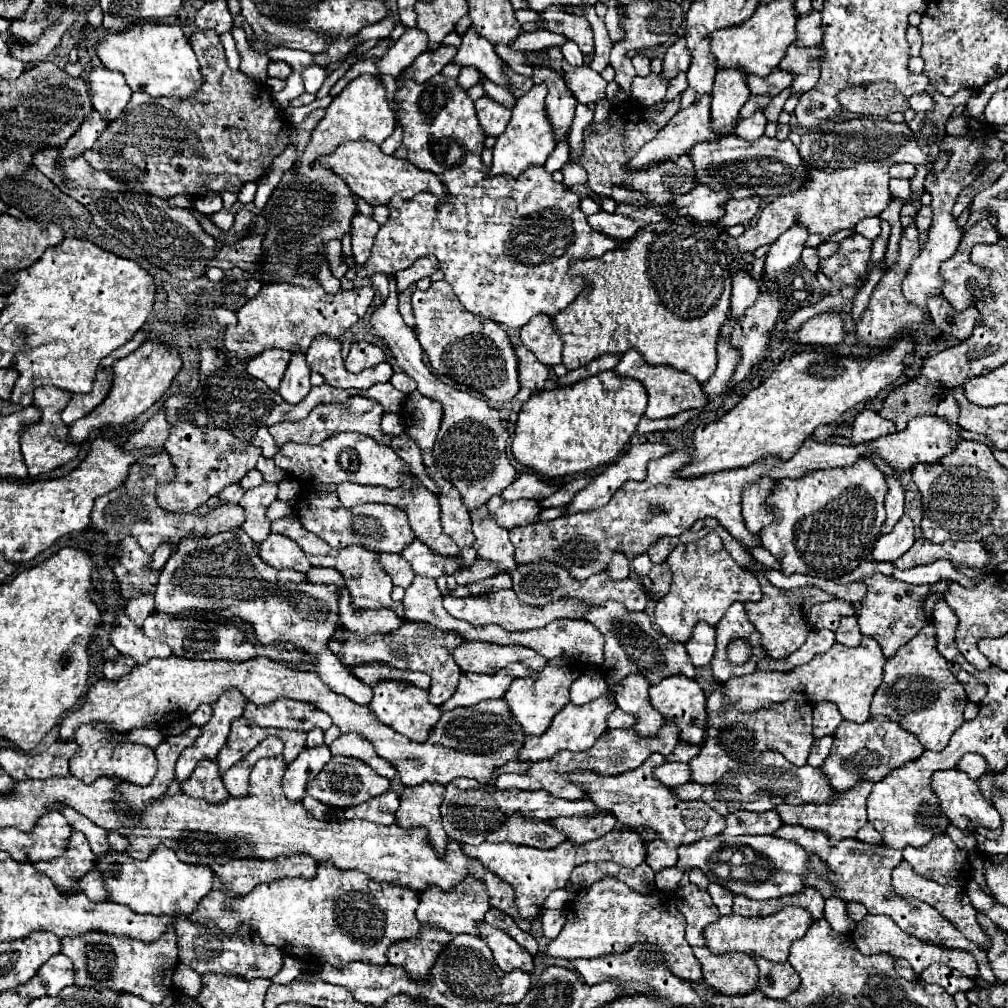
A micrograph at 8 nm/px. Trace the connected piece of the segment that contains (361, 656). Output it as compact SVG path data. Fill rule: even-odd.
M406 621L398 631L386 635L386 637L378 637L378 639L366 639L360 641L356 637L332 637L330 639L330 649L332 653L336 653L342 661L342 665L352 667L358 663L370 663L370 661L384 661L392 667L398 669L412 669L412 671L422 671L426 675L430 675L432 685L430 685L430 703L440 705L444 701L448 701L458 685L458 679L462 675L458 663L454 663L454 647L458 647L462 643L462 637L456 633L442 633L434 627L430 627L430 623L412 623Z

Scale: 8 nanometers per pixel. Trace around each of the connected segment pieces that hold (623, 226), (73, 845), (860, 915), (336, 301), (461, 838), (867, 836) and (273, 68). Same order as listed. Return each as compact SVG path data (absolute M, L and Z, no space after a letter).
M622 205L622 211L616 209L614 213L606 213L600 211L592 217L588 217L590 227L594 227L596 231L620 239L620 241L628 241L632 239L642 227L648 227L650 223L662 221L666 215L654 213L644 209L644 207L632 207L632 205Z
M72 831L68 847L58 859L34 863L34 867L40 873L48 875L60 891L66 891L74 887L74 881L78 877L82 877L90 871L90 867L94 867L94 861L96 855L90 851L90 843L86 843L86 837L78 831Z
M850 902L846 903L846 913L848 913L848 917L852 919L852 921L860 921L860 919L864 919L866 917L866 907L862 907L860 903Z
M312 279L308 285L296 285L294 281L264 285L262 291L238 311L238 323L226 327L224 347L240 361L250 361L254 355L260 355L266 349L306 353L318 335L340 339L358 319L364 317L372 297L372 287L356 287L352 291L328 295L316 279Z
M454 779L446 785L446 797L440 807L442 811L442 825L444 831L452 841L458 843L468 843L468 845L480 845L484 837L490 831L496 831L502 827L502 823L518 813L524 819L556 819L556 817L586 817L586 815L600 815L602 811L592 803L588 797L568 801L568 799L558 799L554 795L548 795L546 791L500 791L494 785L478 785L474 779Z
M869 823L858 831L856 838L862 842L870 843L872 845L877 845L881 842L881 835Z
M270 61L268 63L268 75L270 77L278 77L278 79L286 79L290 75L290 65L284 61Z

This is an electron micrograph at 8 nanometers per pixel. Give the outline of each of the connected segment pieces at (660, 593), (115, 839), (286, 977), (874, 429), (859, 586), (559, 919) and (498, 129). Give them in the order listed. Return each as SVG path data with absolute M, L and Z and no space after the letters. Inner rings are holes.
M660 563L660 565L654 565L652 571L650 571L650 579L654 583L654 597L652 599L660 599L668 593L668 587L670 587L670 567L668 563Z
M108 831L108 845L114 851L126 851L130 847L130 841L126 839L126 835L120 835L118 831Z
M286 957L284 959L284 967L272 977L272 983L292 983L300 973L304 970L304 964L301 959L294 959L294 957Z
M866 409L862 413L858 413L854 425L852 425L852 437L850 441L854 445L862 443L862 441L868 441L868 439L878 439L882 435L888 435L888 433L894 433L896 427L892 421L888 419L882 419L878 413Z
M864 581L848 583L848 601L850 601L850 603L862 601L864 595L866 595L866 583L864 583Z
M546 909L546 911L540 915L540 923L542 923L544 937L554 939L554 937L560 933L562 925L566 923L566 919L564 919L562 911L552 911L552 909Z
M480 97L474 105L476 105L476 113L478 113L478 121L480 121L482 131L486 135L498 137L510 121L510 109L502 107L500 103L496 103L490 97Z

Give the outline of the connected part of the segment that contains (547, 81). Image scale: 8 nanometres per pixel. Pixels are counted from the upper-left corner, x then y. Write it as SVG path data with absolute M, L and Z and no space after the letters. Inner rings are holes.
M536 65L532 81L534 83L544 83L548 87L546 115L548 115L548 121L554 129L556 143L560 143L568 135L570 125L574 121L576 99L574 99L574 95L570 95L570 89L566 87L564 79L560 79L558 73L552 71L550 67Z

